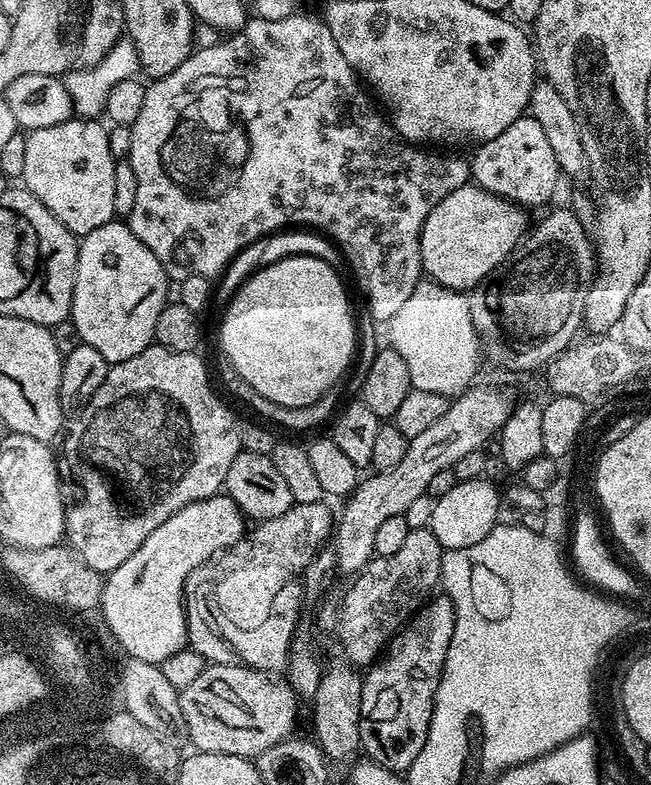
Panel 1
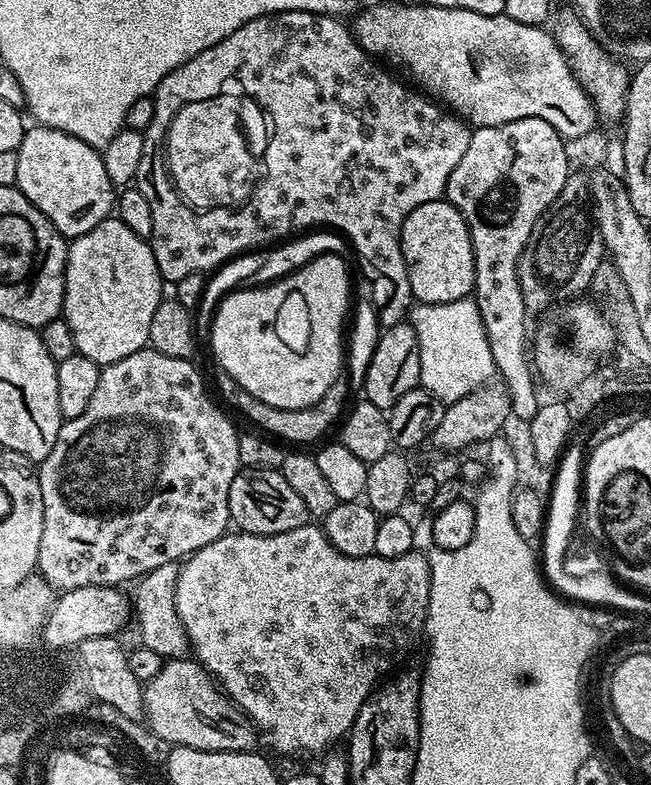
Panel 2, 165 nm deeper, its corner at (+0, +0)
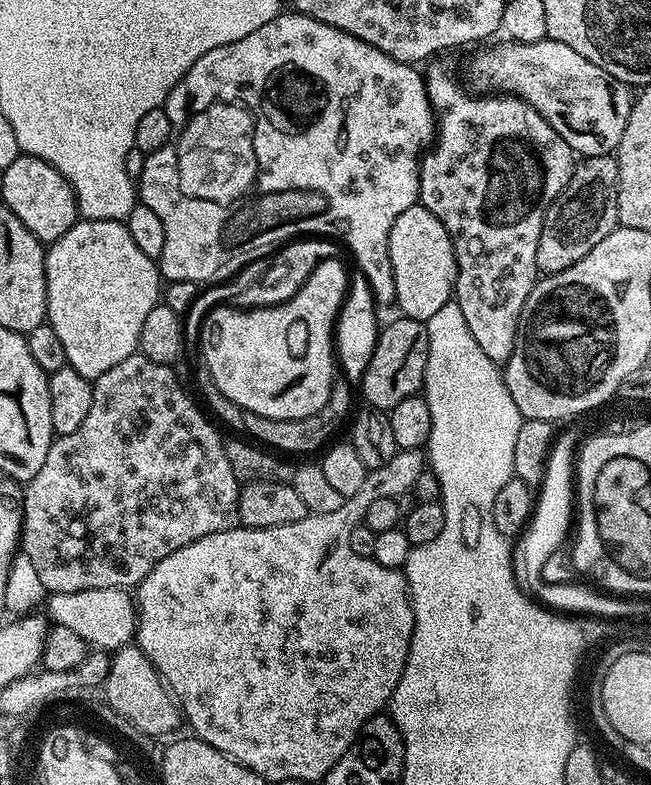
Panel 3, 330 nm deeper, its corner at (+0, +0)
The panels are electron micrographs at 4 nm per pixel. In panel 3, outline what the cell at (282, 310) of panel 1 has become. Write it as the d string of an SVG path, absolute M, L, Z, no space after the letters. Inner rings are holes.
M331 258L321 261L312 273L306 278L301 288L286 301L281 304L274 304L268 307L239 307L239 306L219 306L213 308L205 317L200 327L199 335L199 355L202 357L203 367L208 371L211 378L214 378L214 385L229 400L232 406L245 412L262 414L266 418L306 418L310 414L318 414L322 406L326 406L326 398L330 398L334 373L334 329L337 316L340 312L341 304L344 303L345 295L349 289L350 272L344 269L344 264L340 258Z

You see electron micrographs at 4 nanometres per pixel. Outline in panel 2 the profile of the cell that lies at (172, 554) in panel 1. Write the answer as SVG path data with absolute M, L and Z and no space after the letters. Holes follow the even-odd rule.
M119 587L69 588L55 597L51 612L43 625L42 640L52 648L75 649L86 638L116 636L119 628L130 620L130 600Z

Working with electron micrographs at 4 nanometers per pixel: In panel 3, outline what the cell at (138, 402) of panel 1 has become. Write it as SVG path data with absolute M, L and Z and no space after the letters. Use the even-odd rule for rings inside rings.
M139 354L122 358L118 366L110 366L110 370L106 370L106 374L102 374L93 383L94 403L90 405L90 414L86 414L82 426L78 426L74 434L56 436L46 454L46 462L42 462L42 470L38 470L38 474L27 481L25 488L28 489L22 495L24 527L20 529L20 544L23 555L34 562L34 570L38 570L38 578L42 578L45 593L95 588L135 589L146 578L146 574L150 574L150 570L154 570L154 566L174 550L198 538L225 532L240 524L238 498L242 485L234 478L234 470L230 470L224 440L216 433L215 426L200 413L199 406L184 393L179 378L172 371L169 365L150 362L150 358Z

